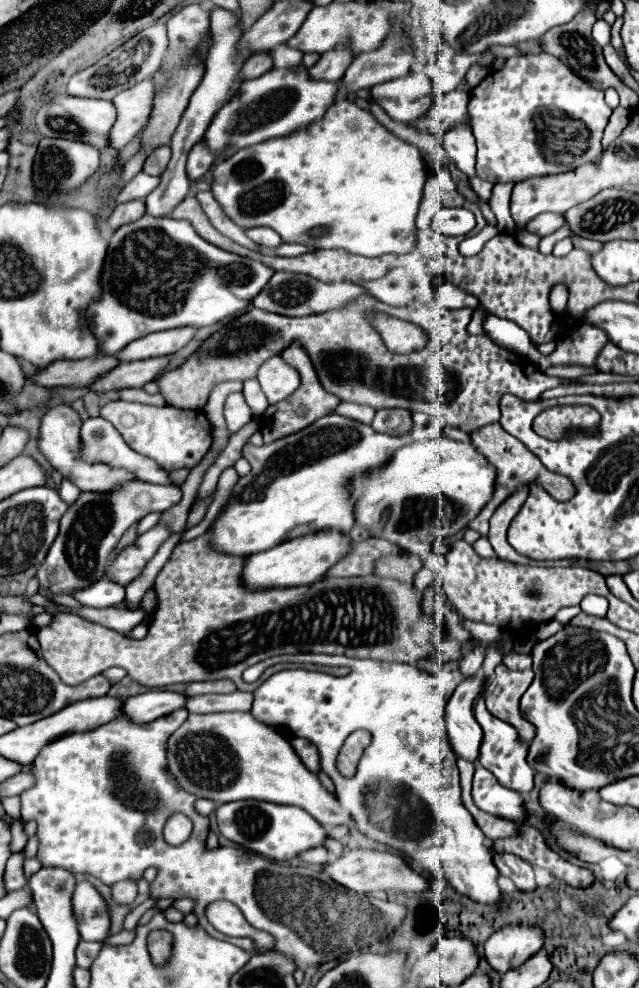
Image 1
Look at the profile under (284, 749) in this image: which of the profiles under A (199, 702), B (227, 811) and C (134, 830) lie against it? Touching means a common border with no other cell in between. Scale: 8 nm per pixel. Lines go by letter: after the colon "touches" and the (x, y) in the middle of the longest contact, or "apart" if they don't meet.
A: touches (219, 712)
B: touches (278, 803)
C: touches (167, 763)

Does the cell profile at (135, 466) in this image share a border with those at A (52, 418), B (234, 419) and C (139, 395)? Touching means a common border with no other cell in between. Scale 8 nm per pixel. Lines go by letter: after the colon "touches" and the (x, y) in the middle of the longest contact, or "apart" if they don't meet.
A: touches (101, 461)
B: apart
C: apart

